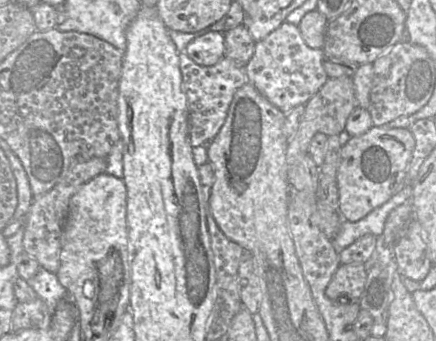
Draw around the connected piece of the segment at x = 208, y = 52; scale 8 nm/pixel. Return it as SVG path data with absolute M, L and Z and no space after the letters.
M209 31L191 41L185 52L196 64L212 66L225 55L224 33Z

